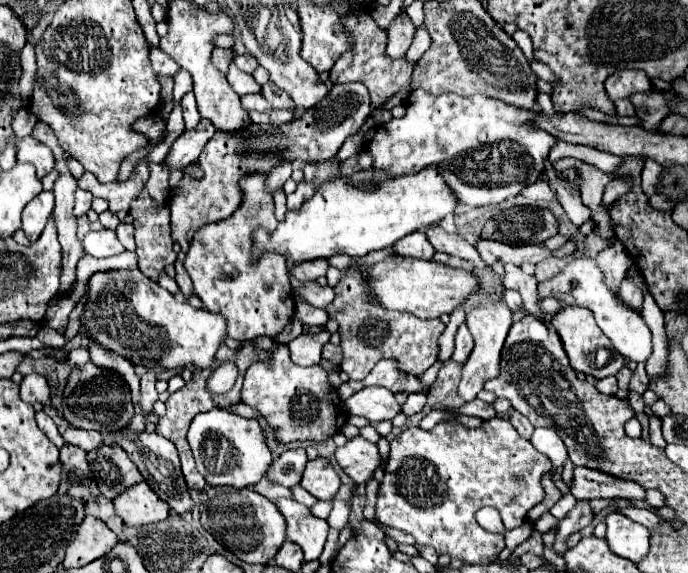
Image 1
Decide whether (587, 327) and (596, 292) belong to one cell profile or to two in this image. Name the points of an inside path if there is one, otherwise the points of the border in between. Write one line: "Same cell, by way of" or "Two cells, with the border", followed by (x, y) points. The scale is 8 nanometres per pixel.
Two cells, with the border (576, 305), (593, 312), (599, 328), (609, 338), (613, 343), (614, 349), (624, 357), (627, 363)

